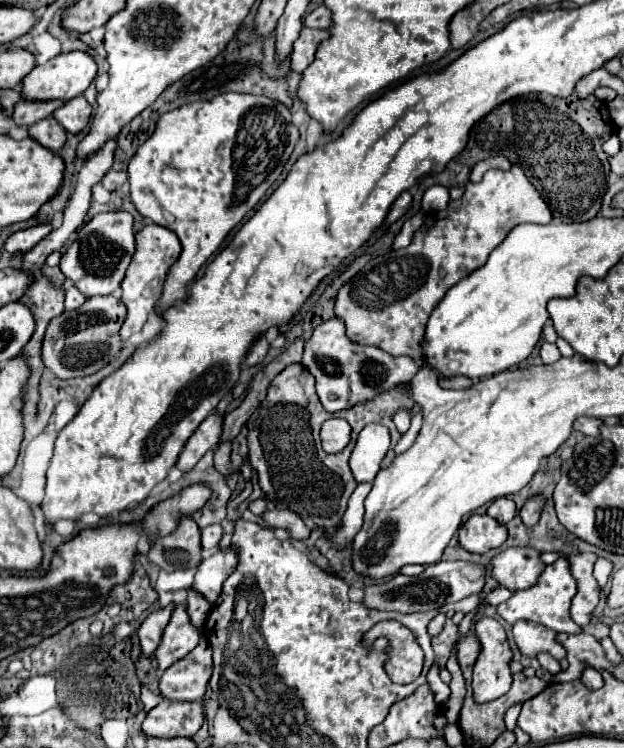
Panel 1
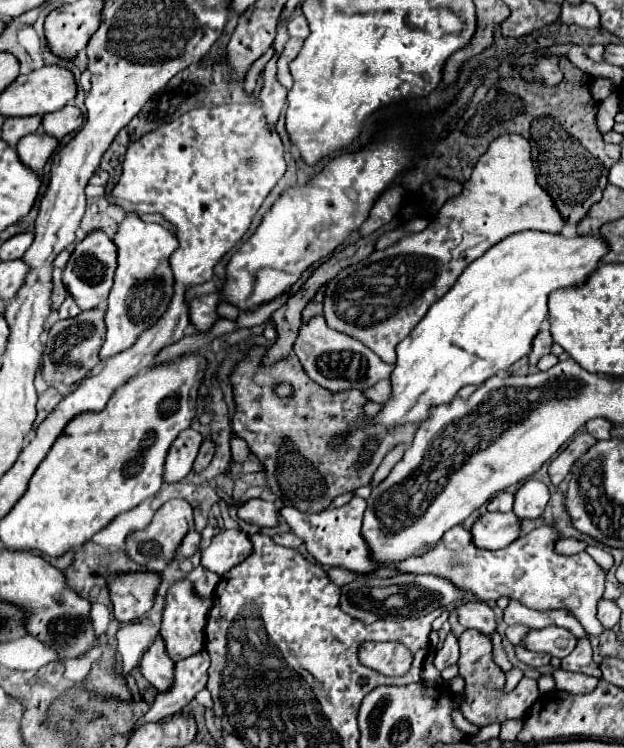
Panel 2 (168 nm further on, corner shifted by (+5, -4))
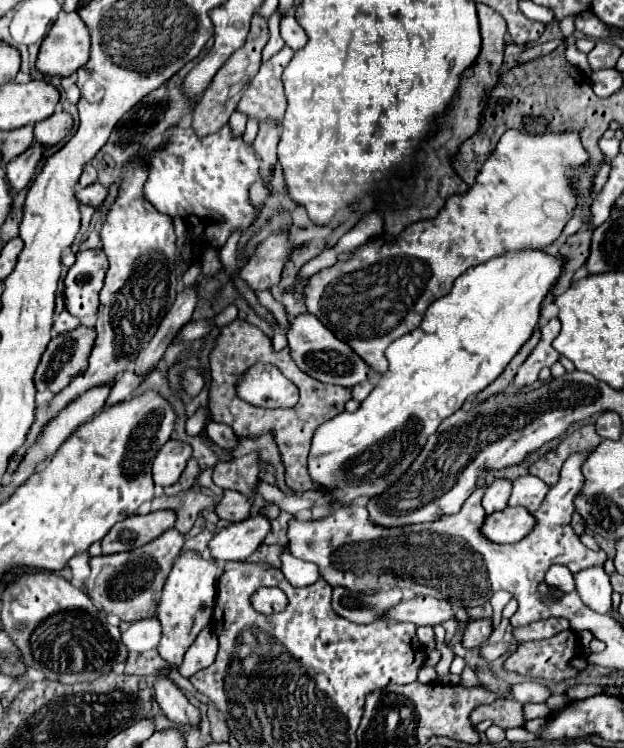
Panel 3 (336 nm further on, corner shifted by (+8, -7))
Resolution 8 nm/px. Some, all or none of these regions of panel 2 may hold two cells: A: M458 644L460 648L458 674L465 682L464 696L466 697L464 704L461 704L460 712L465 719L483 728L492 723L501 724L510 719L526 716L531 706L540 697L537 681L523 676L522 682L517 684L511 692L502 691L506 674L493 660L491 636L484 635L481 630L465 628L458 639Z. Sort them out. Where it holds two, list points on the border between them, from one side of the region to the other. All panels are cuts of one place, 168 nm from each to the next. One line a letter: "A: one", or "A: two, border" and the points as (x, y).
A: one

